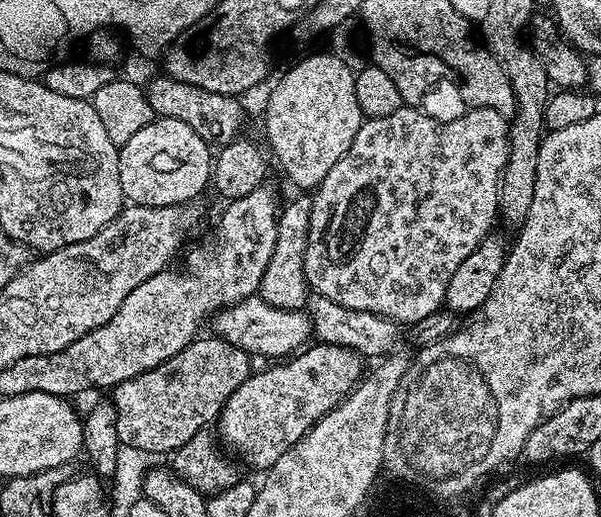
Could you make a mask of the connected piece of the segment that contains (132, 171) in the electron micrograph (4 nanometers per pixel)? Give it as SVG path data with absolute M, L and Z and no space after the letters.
M156 116L119 151L121 191L133 205L169 207L194 202L213 177L213 149L203 134L181 119Z

